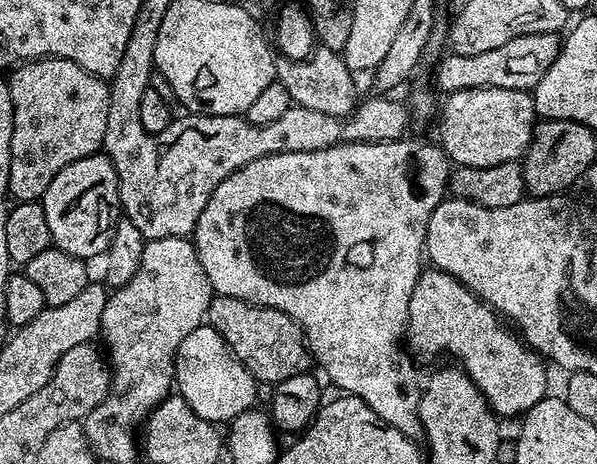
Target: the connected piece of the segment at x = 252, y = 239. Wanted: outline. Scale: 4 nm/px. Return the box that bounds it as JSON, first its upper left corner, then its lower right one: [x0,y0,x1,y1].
[191,138,451,441]

